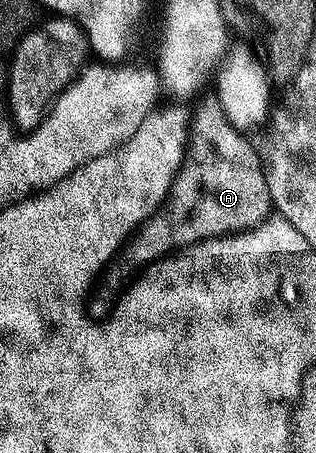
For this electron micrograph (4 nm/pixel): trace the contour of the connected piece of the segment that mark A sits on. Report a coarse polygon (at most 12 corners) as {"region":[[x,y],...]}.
{"region":[[216,97],[123,254],[140,268],[271,214],[262,155]]}

